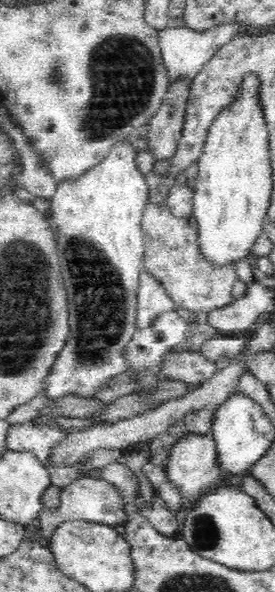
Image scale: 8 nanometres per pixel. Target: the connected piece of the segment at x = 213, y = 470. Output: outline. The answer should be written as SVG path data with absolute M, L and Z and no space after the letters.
M187 432L178 438L171 448L168 462L163 467L167 478L180 489L181 496L195 502L210 489L210 485L220 477L221 466L217 462L217 445L213 432L195 434Z

